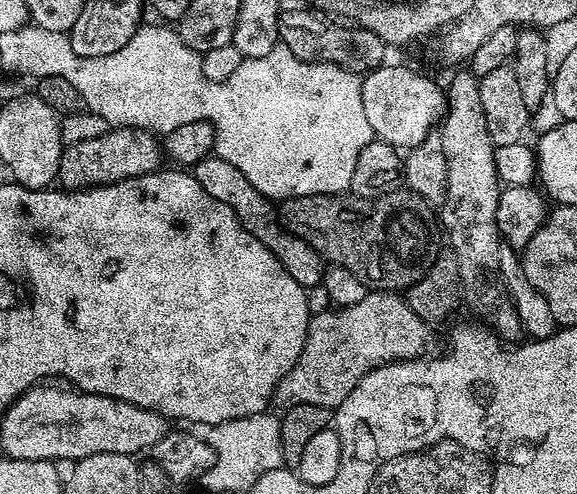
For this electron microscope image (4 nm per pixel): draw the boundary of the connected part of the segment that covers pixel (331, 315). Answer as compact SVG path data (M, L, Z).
M373 290L363 300L350 306L332 308L321 315L310 317L307 336L303 344L303 352L299 352L299 360L293 370L279 380L273 393L272 405L278 406L281 412L295 408L299 404L315 404L326 408L336 408L351 396L351 392L363 376L367 376L375 368L386 366L392 362L408 362L422 357L426 353L425 345L429 342L430 323L424 322L415 312L411 312L408 301L400 293Z

